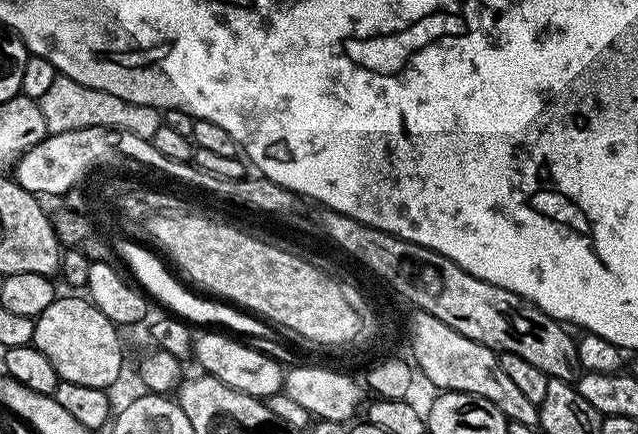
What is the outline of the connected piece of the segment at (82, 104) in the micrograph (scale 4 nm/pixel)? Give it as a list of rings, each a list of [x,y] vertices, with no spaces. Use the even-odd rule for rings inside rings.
[[[56,75],[49,91],[45,91],[45,95],[41,95],[37,100],[41,115],[45,115],[48,134],[104,125],[110,129],[124,129],[133,135],[149,139],[155,134],[157,127],[163,124],[163,113],[152,105],[129,103],[125,99],[117,99],[117,95],[109,95],[109,91],[85,87],[62,75]]]

